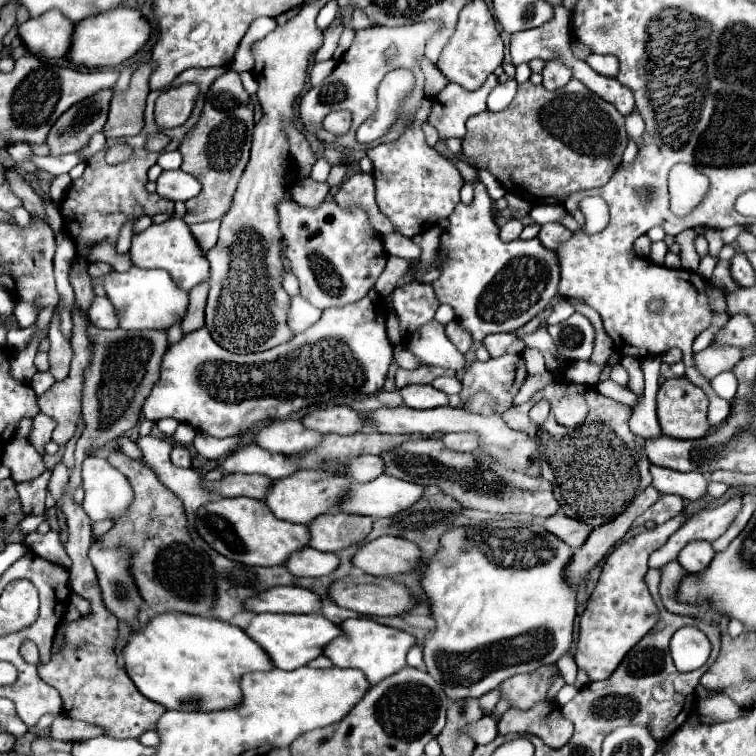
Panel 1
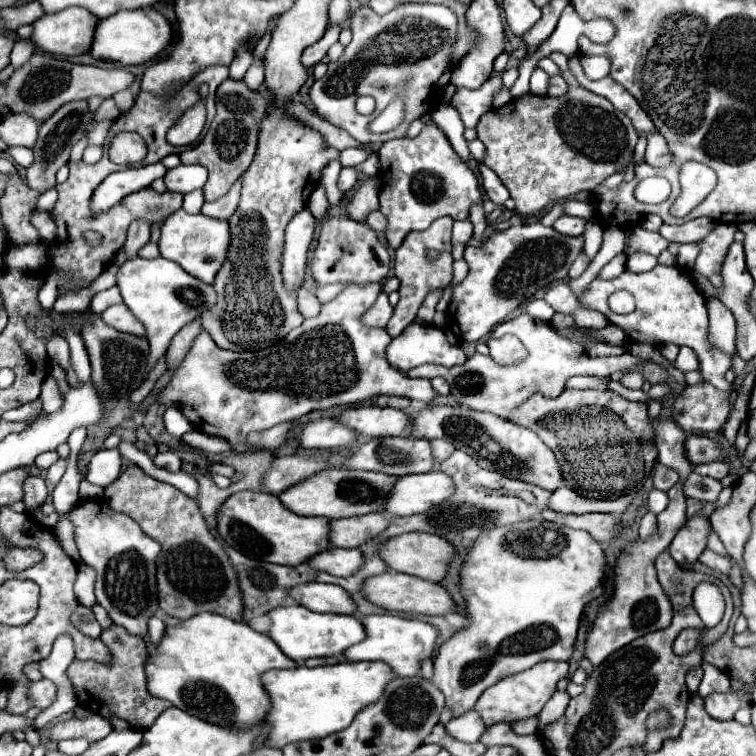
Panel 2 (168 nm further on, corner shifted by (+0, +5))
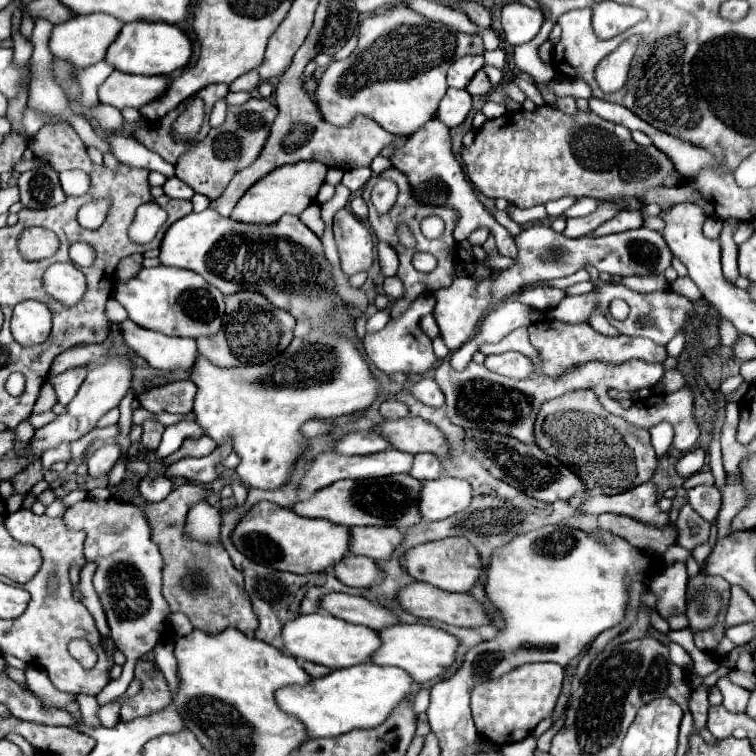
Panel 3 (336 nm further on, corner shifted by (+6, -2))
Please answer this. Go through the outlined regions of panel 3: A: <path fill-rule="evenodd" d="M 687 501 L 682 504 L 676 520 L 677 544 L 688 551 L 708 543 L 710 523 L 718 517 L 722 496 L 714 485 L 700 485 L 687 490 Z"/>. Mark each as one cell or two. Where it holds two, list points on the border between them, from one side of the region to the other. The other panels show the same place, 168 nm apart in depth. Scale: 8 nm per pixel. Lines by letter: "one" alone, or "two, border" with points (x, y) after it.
A: two, border (687, 500), (691, 507), (709, 523)

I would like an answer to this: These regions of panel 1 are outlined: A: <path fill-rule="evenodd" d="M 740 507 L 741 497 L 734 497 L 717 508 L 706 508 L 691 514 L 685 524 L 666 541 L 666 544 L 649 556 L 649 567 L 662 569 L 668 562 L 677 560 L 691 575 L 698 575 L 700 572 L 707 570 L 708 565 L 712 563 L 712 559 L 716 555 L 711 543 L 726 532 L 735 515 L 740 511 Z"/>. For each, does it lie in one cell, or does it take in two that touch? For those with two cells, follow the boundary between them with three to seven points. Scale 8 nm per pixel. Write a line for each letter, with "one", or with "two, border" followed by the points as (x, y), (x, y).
A: two, border (710, 543), (704, 540), (690, 541), (677, 554), (677, 559)

